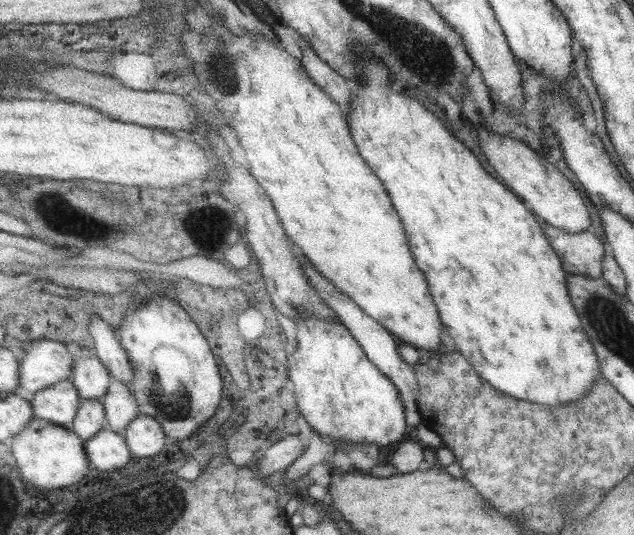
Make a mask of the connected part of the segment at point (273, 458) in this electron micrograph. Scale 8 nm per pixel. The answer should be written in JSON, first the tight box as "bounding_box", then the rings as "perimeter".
{"bounding_box":[256,435,302,478],"perimeter":[[[287,435],[271,444],[260,456],[257,456],[256,468],[263,473],[263,477],[270,478],[276,471],[288,470],[296,461],[302,450],[298,435]]]}

